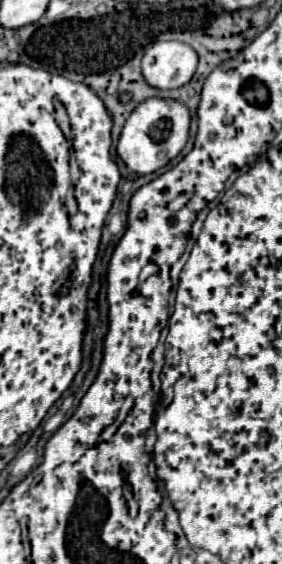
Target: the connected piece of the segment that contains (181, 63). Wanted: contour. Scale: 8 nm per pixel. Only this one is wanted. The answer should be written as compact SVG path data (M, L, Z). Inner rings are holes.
M158 41L144 53L144 79L156 89L186 85L198 65L196 51L182 41Z

